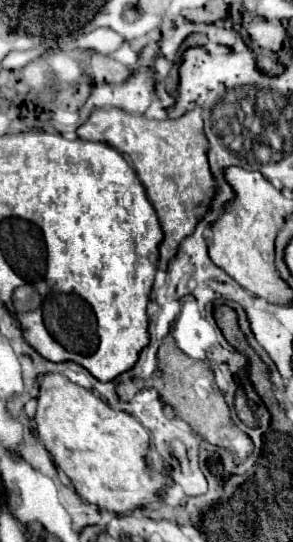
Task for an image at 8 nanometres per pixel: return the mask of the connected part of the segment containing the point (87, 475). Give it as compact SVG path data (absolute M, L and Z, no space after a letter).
M46 373L40 381L34 423L36 423L38 441L52 455L54 465L66 473L76 493L88 503L94 503L100 509L114 513L132 513L138 507L160 501L158 489L164 485L164 477L162 473L146 465L144 457L148 449L148 433L132 415L124 411L112 411L104 401L94 397L88 389L82 389L80 385L72 383L60 373Z

